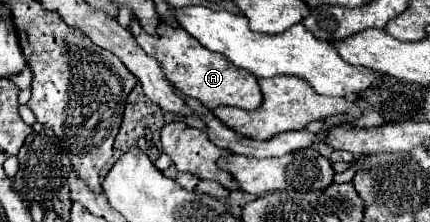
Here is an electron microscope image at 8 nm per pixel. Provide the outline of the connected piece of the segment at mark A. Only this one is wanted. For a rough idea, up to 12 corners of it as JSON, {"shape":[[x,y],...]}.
{"shape":[[182,27],[128,31],[168,81],[208,109],[252,111],[258,81]]}

